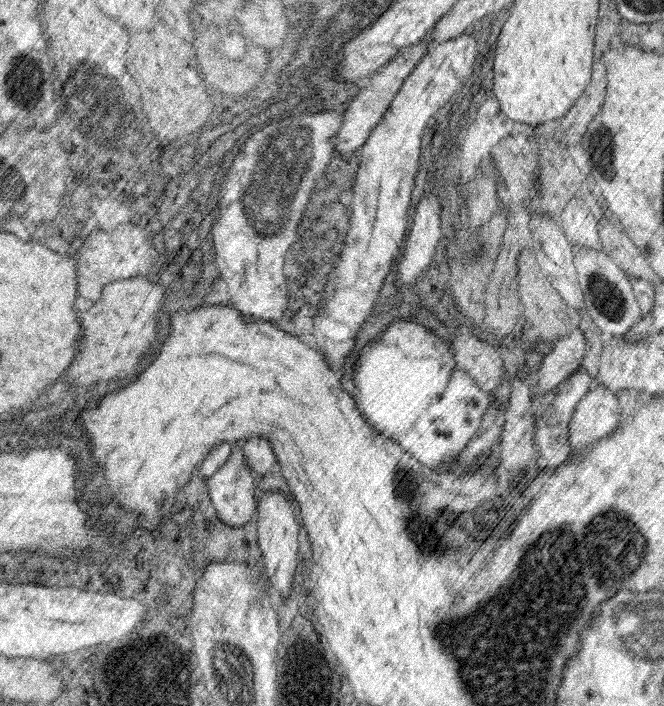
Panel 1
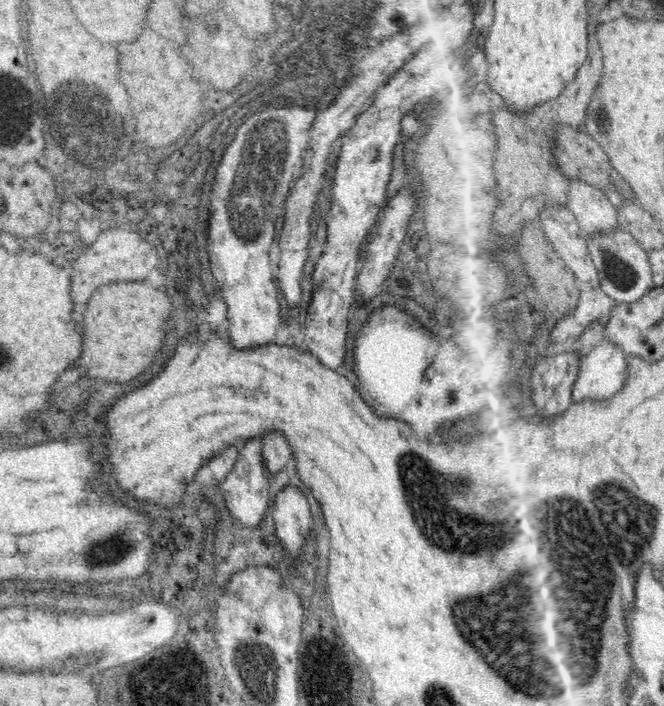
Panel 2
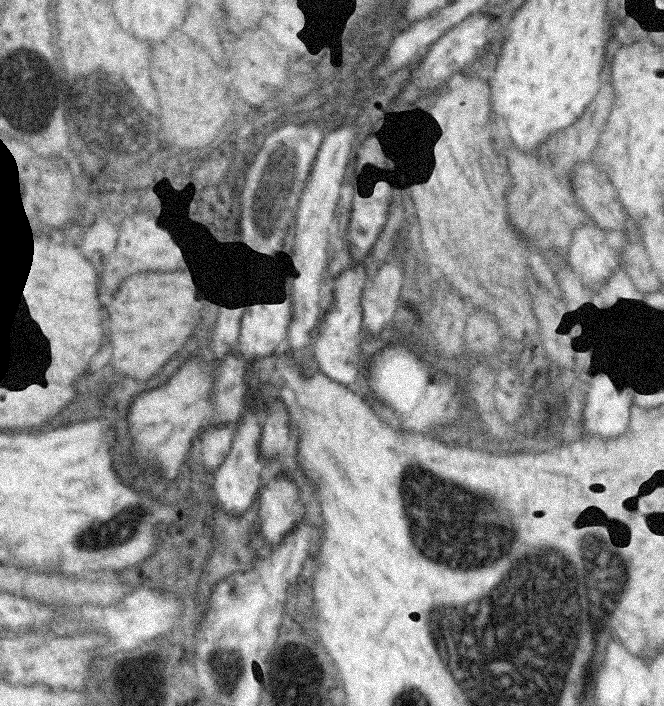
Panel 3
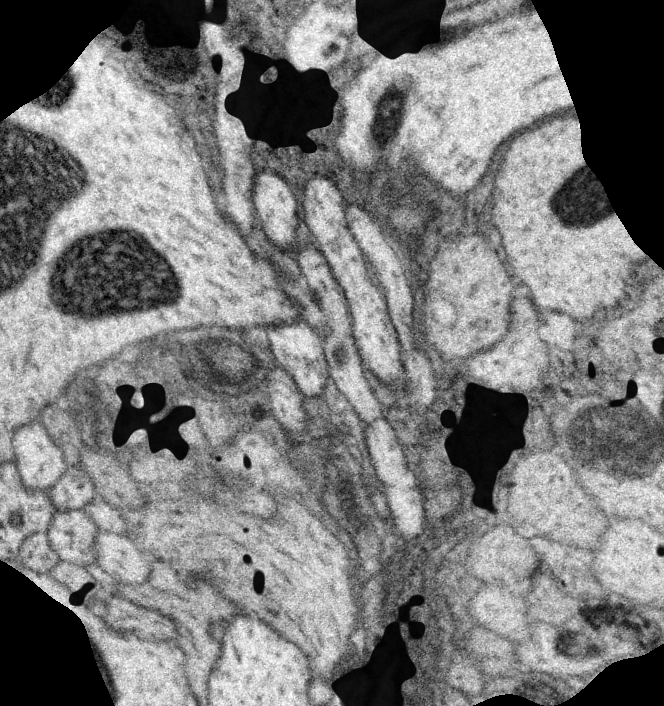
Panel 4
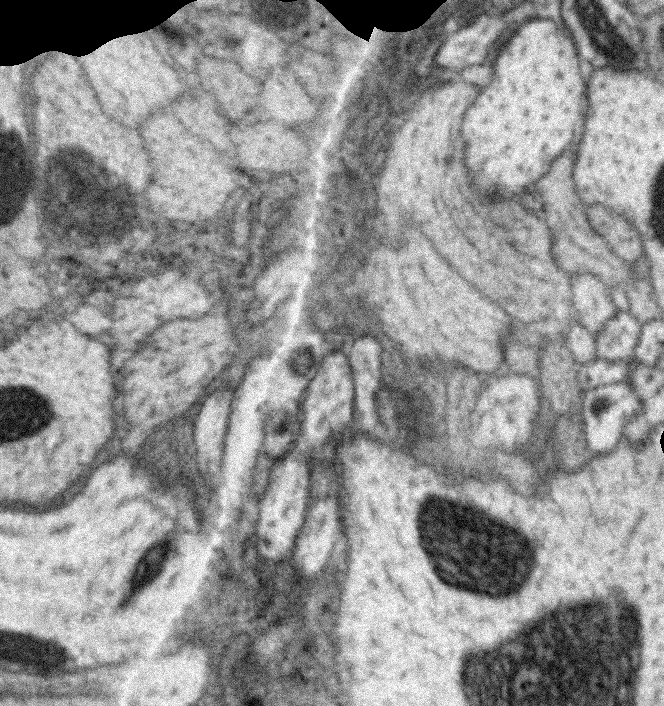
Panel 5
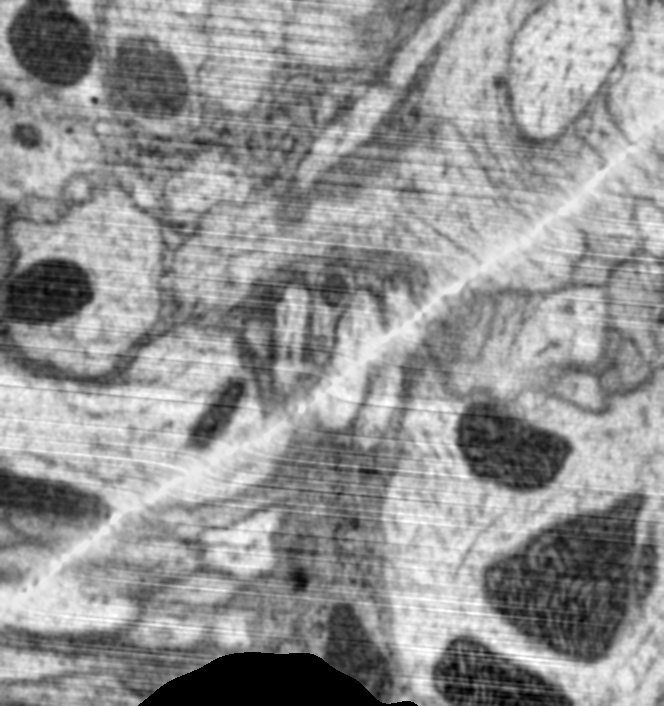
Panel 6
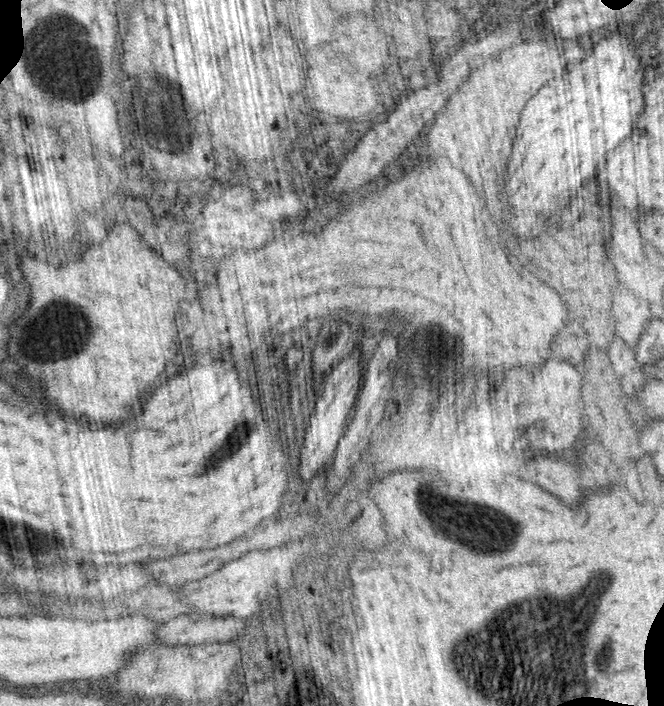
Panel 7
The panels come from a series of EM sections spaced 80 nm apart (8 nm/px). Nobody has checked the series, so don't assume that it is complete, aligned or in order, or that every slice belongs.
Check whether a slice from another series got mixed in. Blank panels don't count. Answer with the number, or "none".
none

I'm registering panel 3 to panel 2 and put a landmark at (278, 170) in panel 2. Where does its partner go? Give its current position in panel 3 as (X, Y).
(296, 177)

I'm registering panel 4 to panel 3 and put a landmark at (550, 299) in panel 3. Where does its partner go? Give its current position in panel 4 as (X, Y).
(146, 511)

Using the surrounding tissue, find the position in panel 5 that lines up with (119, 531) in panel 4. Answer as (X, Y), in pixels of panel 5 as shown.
(571, 314)

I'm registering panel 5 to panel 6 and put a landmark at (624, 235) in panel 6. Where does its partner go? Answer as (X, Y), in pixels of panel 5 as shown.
(567, 321)

